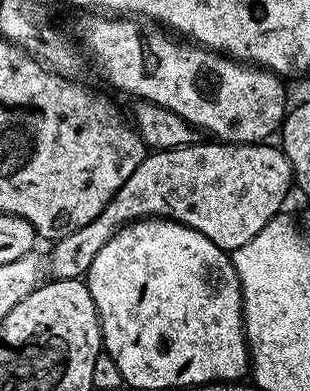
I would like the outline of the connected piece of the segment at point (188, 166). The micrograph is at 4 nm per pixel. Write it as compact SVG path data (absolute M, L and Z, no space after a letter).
M196 142L187 144L182 148L165 149L163 151L155 150L148 154L141 162L141 166L137 166L137 170L133 170L133 174L129 174L129 178L125 178L125 186L121 186L121 190L117 190L117 194L113 194L113 198L105 206L105 210L101 210L101 214L97 214L97 218L93 218L93 222L89 222L89 226L81 226L81 230L73 230L73 234L56 240L50 245L51 260L49 256L45 264L46 271L56 280L77 280L86 277L89 266L93 262L93 258L97 258L97 250L101 250L101 246L105 246L105 242L109 242L109 238L113 238L113 234L117 234L127 224L133 224L137 220L145 220L148 218L175 220L178 224L189 226L193 230L205 234L205 238L209 238L209 242L213 242L217 247L223 249L223 251L228 254L237 251L241 246L245 246L245 242L249 242L254 236L261 234L261 230L265 230L265 226L269 221L284 211L283 203L286 202L287 195L293 192L292 173L288 153L284 151L282 147L279 147L281 149L274 148L274 143L271 142L264 142L262 144L207 143L211 144Z

